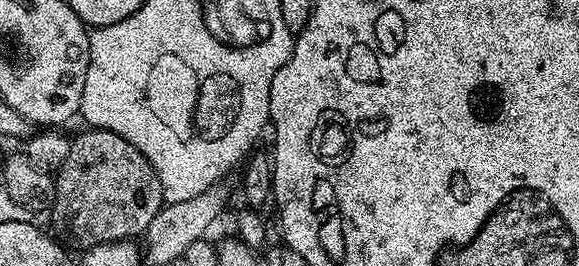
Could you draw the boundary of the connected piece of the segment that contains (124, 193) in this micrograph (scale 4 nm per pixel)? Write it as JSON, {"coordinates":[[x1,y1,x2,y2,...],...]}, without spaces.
{"coordinates":[[85,129,77,136,76,134,70,140,70,152,68,153,68,161,64,161,62,168,56,172,54,181,54,206,48,212,48,218,67,235,74,243,79,243,79,248,85,249,95,247,101,243,116,243,119,241,130,241,135,237,141,236,147,229,148,225,152,225,152,217,156,217,156,213,164,206,162,197,162,186,156,177,156,173,152,169,152,165,144,157,144,153,140,153,132,145,128,145,128,141,124,141,124,137,120,137,111,131,101,129]]}

